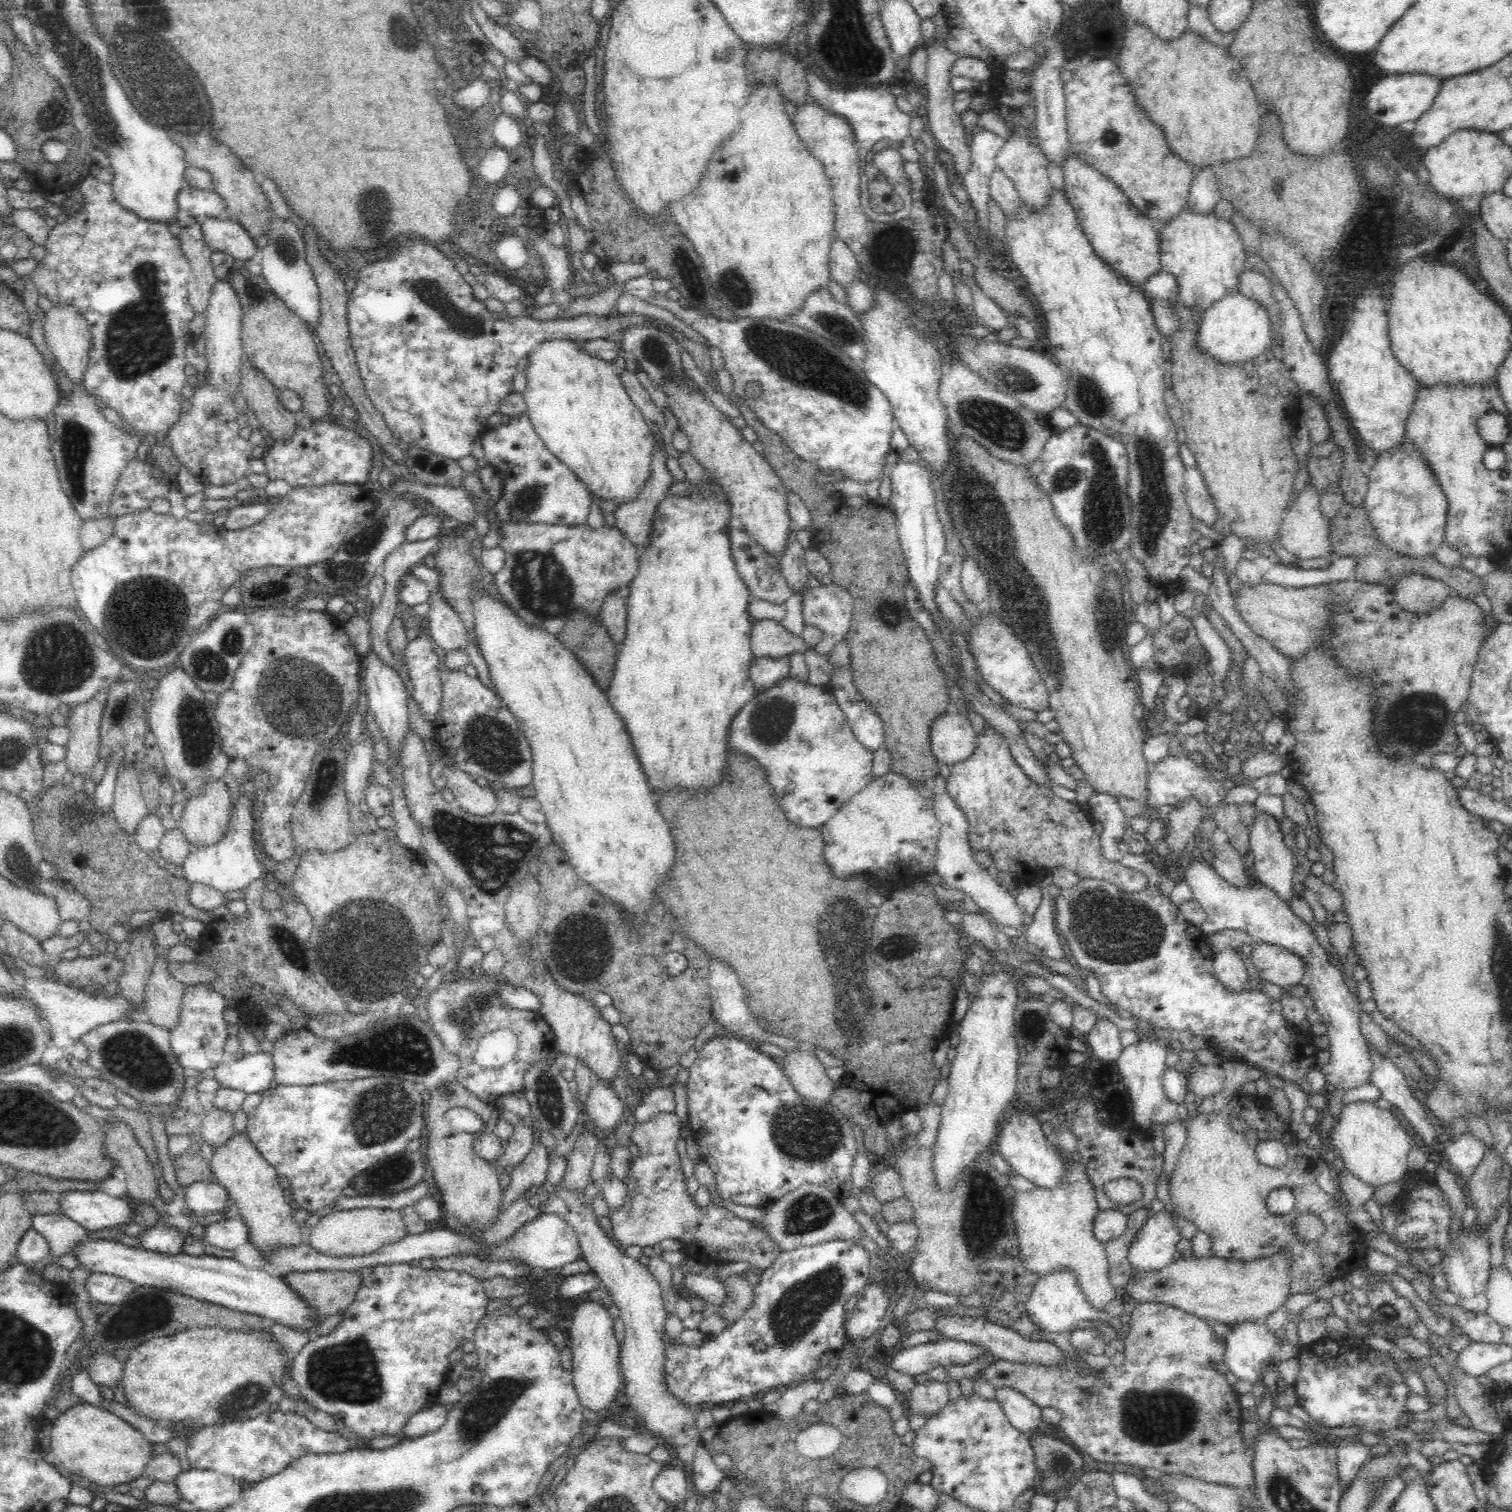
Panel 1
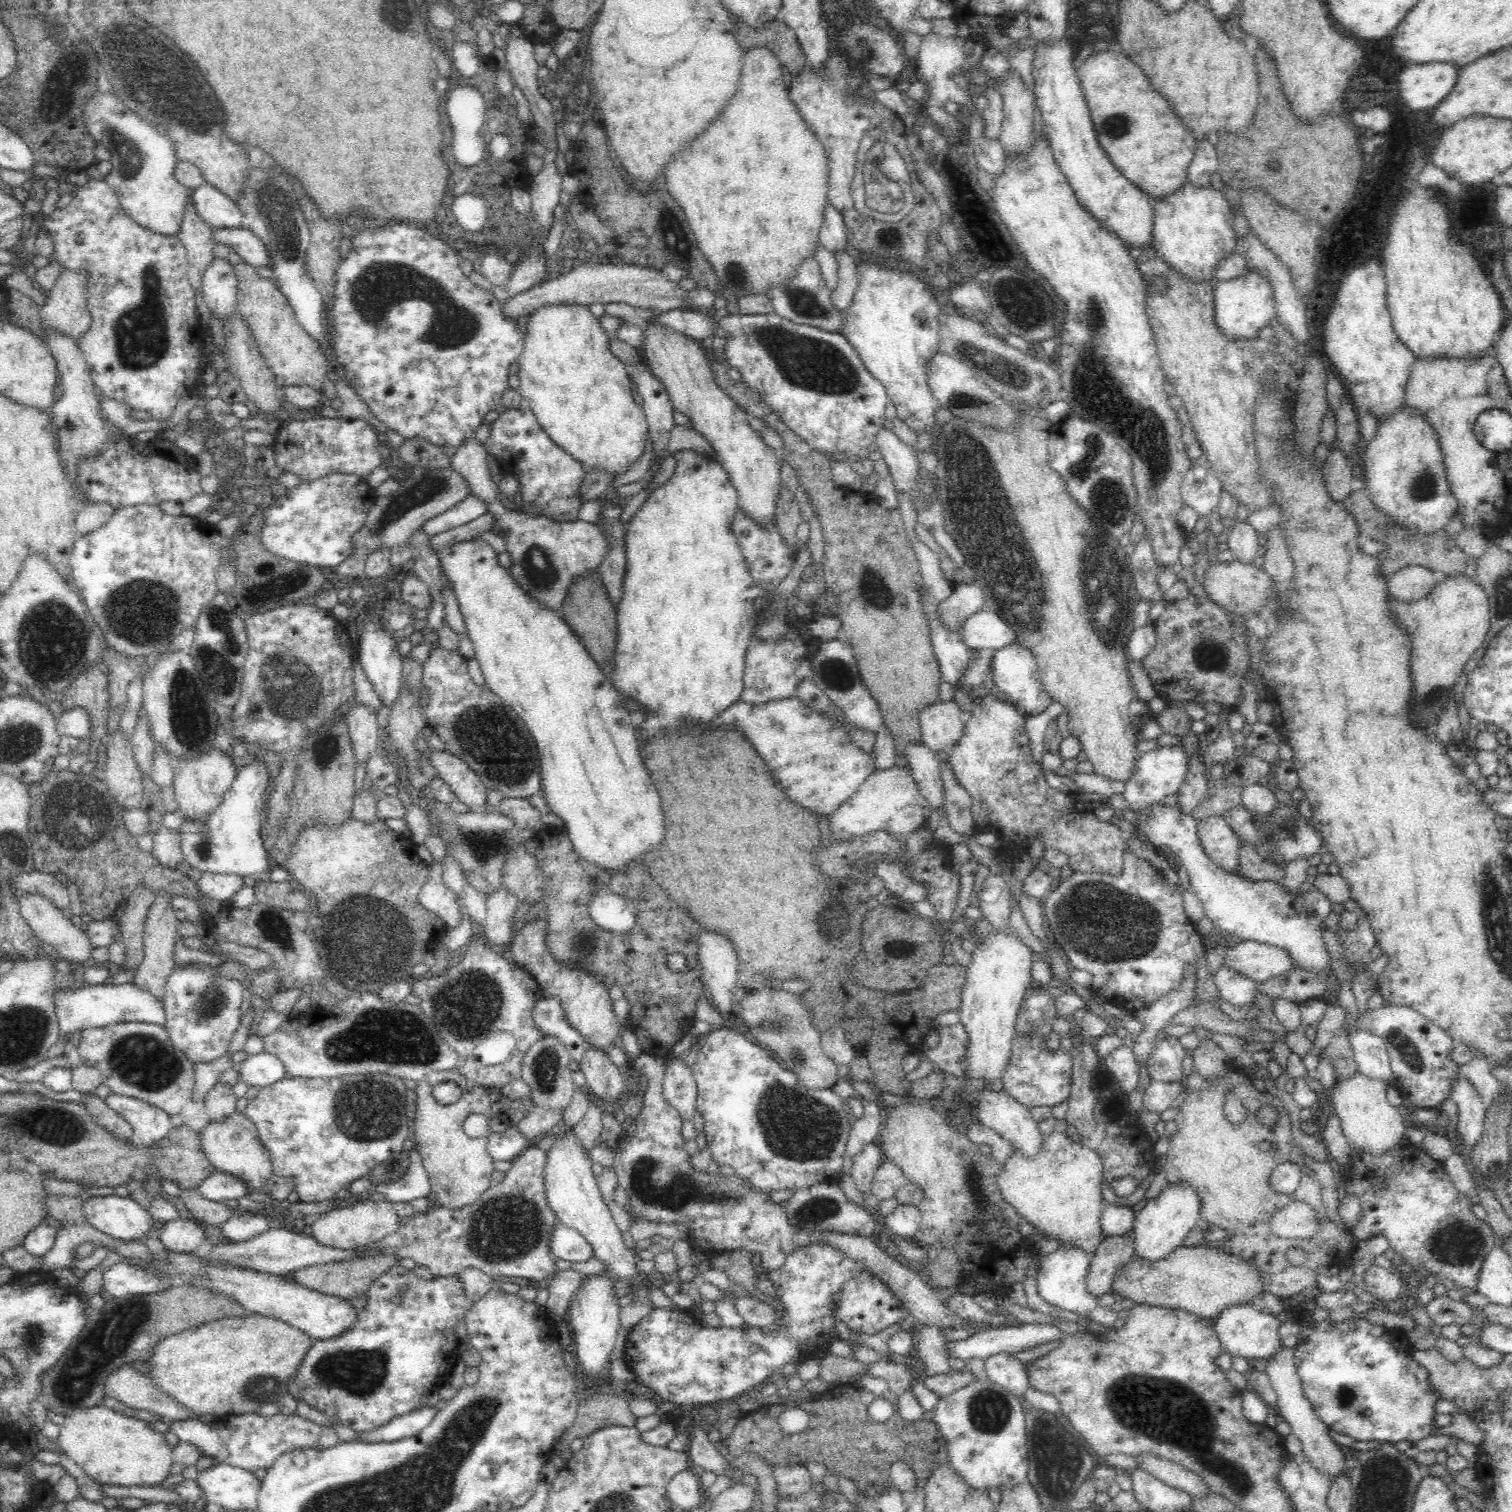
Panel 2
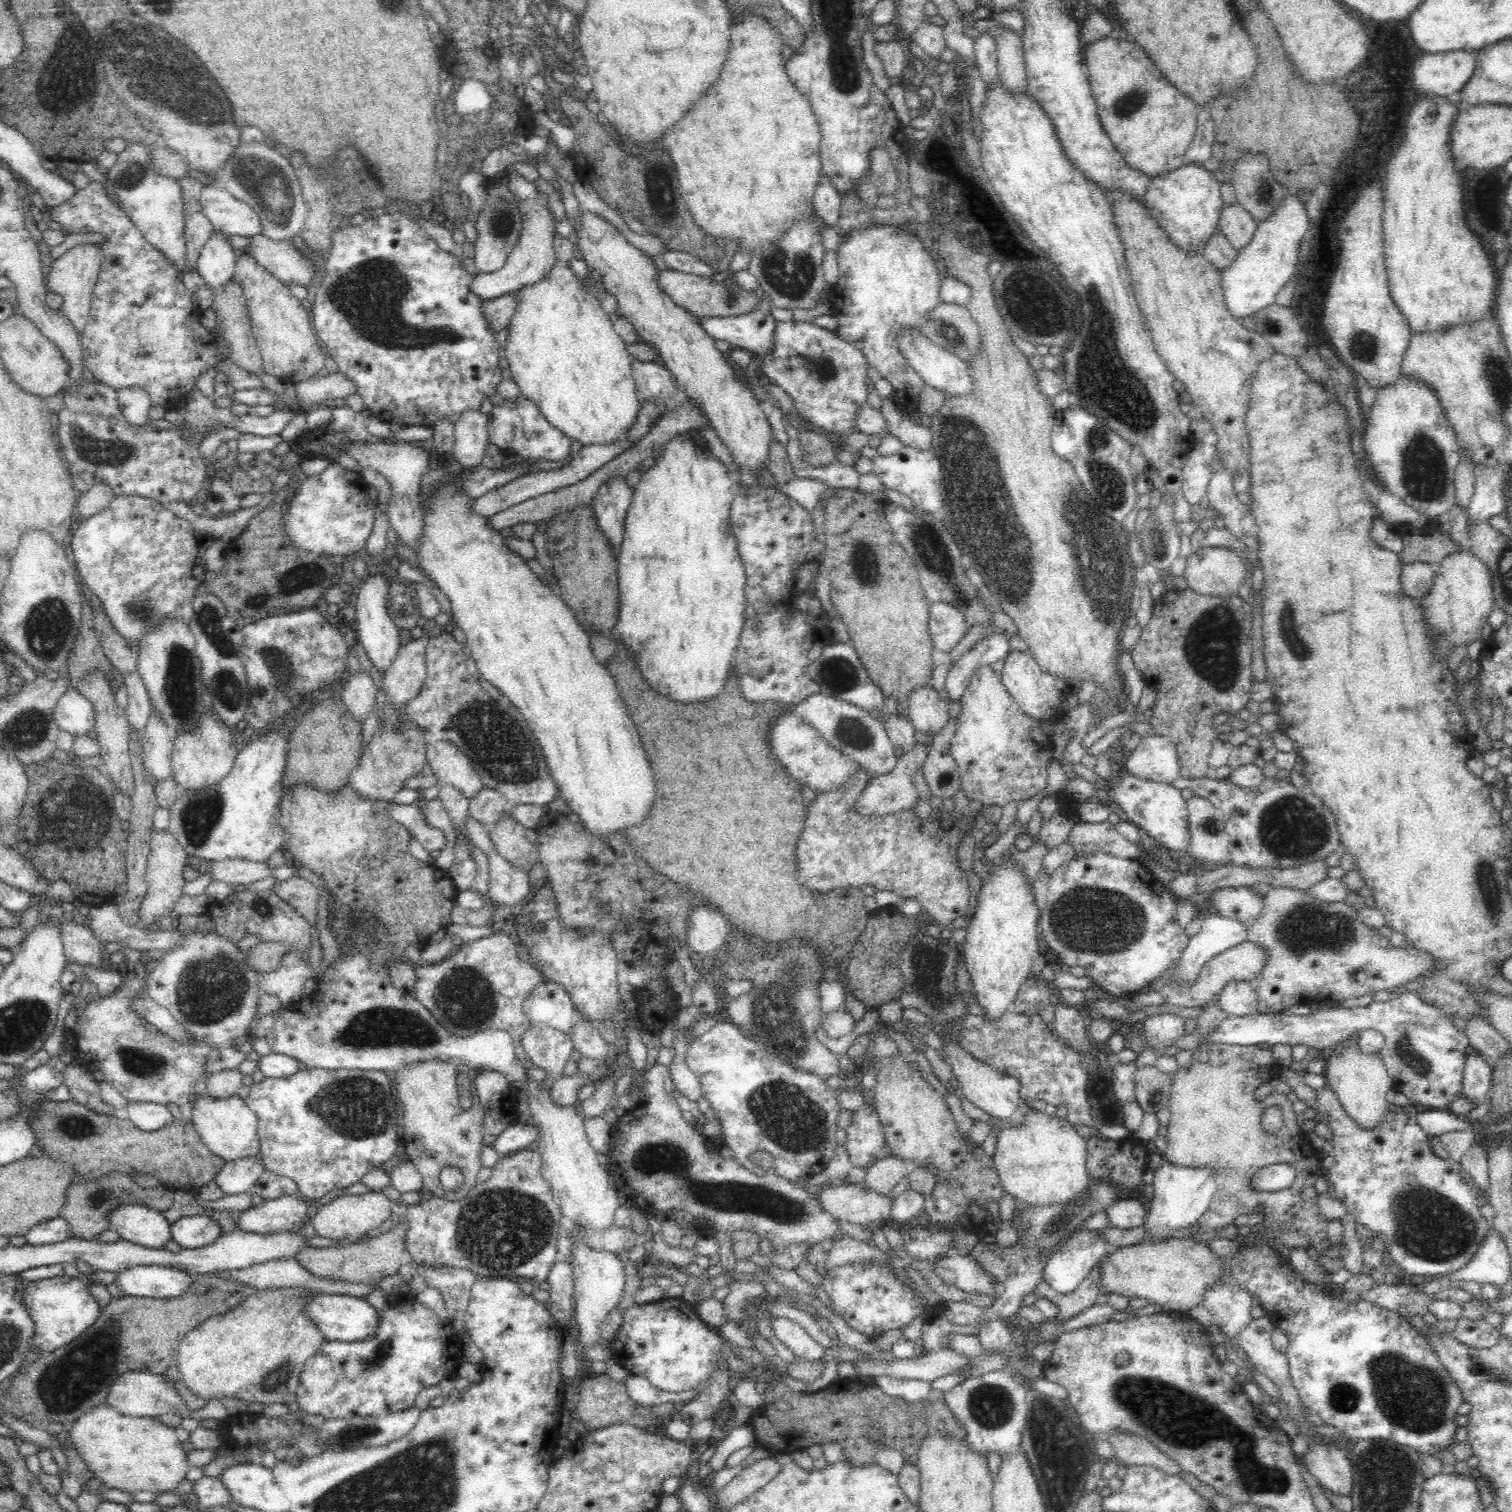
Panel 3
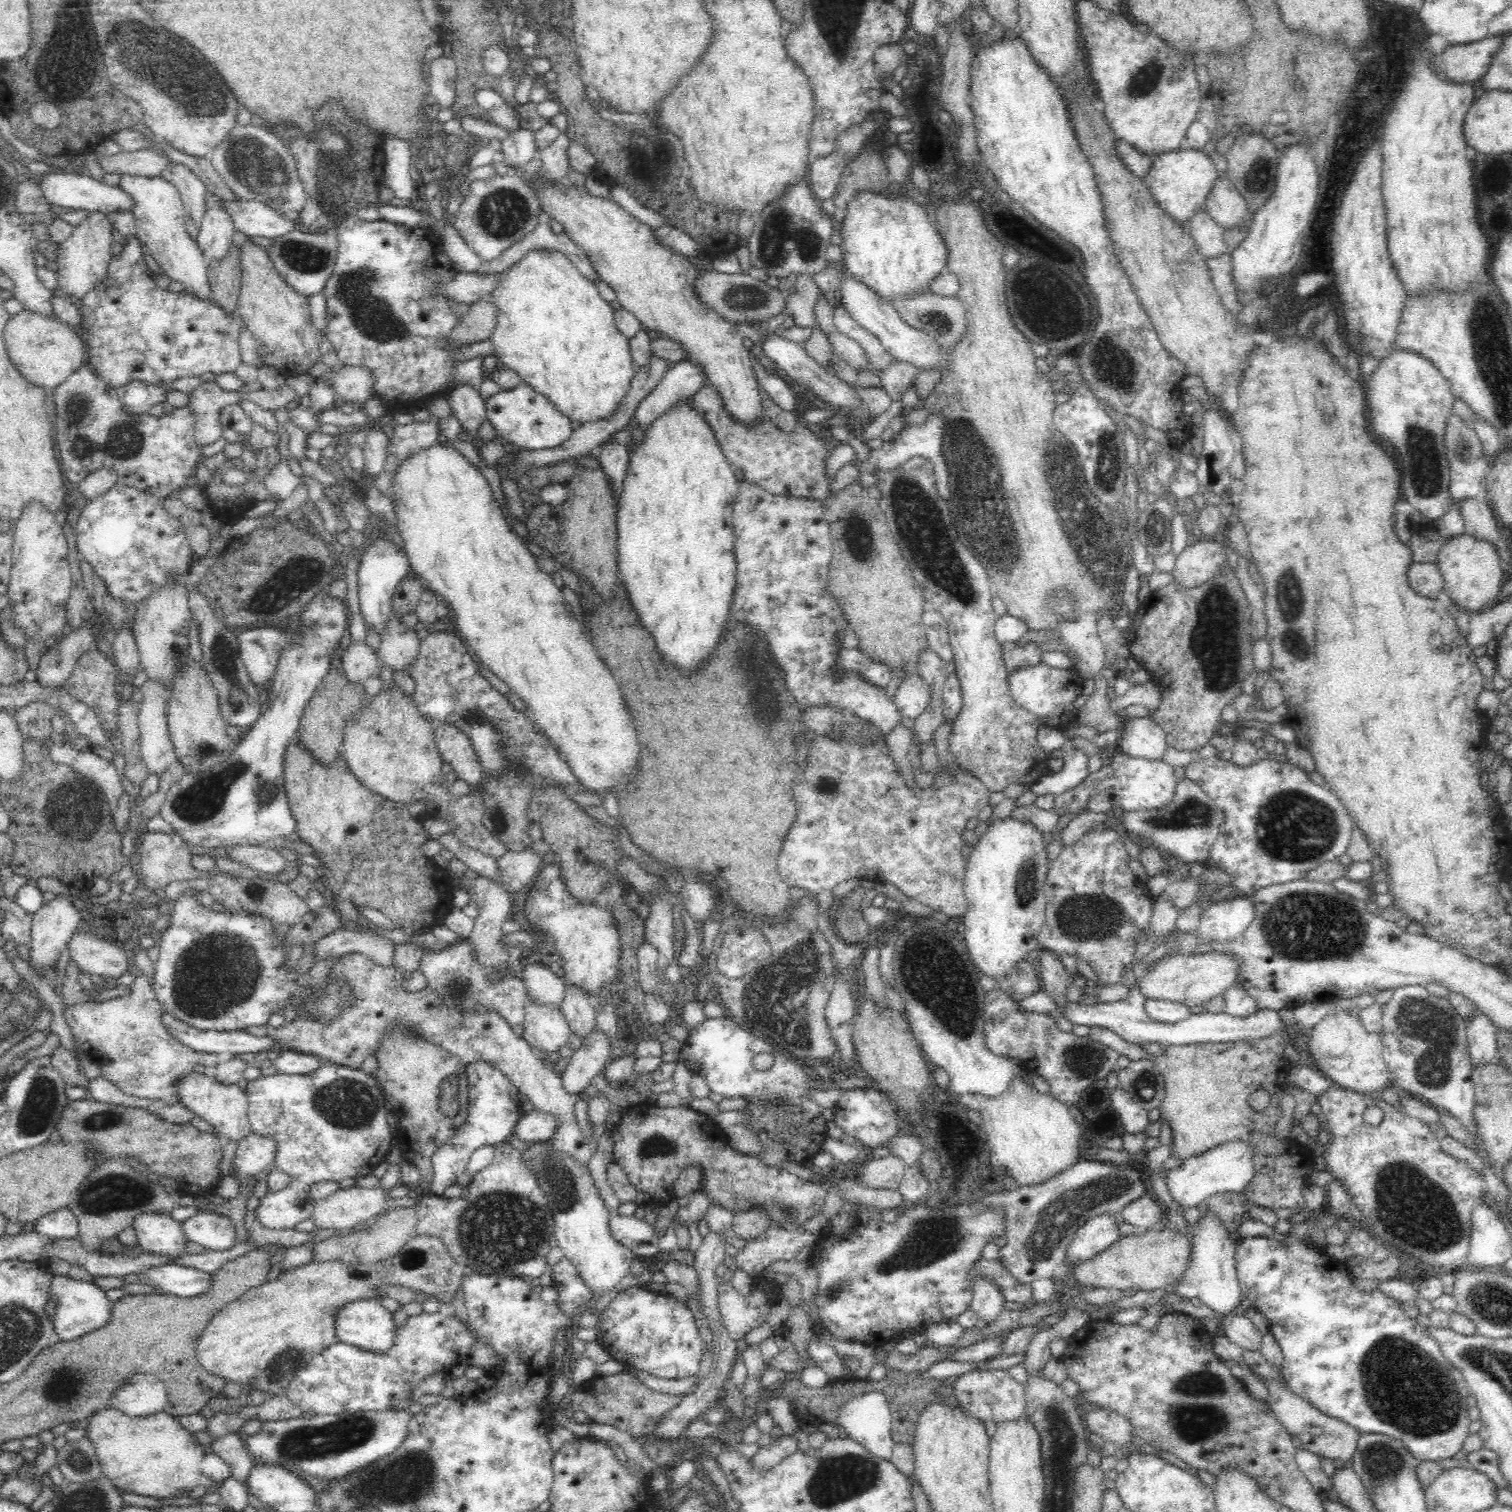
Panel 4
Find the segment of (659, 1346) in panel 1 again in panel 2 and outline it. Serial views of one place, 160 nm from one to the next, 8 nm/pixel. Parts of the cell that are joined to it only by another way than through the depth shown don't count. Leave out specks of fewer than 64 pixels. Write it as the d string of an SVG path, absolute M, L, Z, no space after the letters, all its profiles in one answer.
M560 1124L549 1133L555 1134L554 1145L547 1150L545 1193L550 1209L558 1223L565 1224L578 1231L590 1248L592 1257L598 1259L603 1265L602 1273L614 1279L620 1279L632 1287L632 1302L648 1303L651 1306L650 1277L637 1268L635 1250L631 1250L622 1243L622 1232L616 1226L610 1209L606 1207L602 1193L598 1189L598 1181L592 1174L592 1160L582 1147L576 1143L576 1135L572 1129Z

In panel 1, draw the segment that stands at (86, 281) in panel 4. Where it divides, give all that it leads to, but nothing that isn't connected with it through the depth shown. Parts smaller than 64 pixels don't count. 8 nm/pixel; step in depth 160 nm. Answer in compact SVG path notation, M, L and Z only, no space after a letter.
M52 305L42 315L43 332L47 347L60 365L60 369L66 373L70 381L76 385L82 385L85 377L85 370L89 361L89 348L91 347L91 334L88 321L72 305Z

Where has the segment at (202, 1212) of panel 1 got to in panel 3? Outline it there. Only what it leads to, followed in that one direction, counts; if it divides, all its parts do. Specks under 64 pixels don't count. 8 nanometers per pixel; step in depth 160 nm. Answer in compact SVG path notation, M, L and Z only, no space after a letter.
M258 1154L255 1157L226 1162L214 1182L225 1195L250 1193L250 1188L264 1172L262 1159Z

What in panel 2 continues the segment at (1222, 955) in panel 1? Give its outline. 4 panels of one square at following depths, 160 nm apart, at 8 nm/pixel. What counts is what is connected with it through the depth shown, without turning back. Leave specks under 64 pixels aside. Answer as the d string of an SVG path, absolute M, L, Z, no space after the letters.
M1226 965L1215 973L1215 983L1220 996L1234 1006L1248 1006L1254 1002L1257 982Z

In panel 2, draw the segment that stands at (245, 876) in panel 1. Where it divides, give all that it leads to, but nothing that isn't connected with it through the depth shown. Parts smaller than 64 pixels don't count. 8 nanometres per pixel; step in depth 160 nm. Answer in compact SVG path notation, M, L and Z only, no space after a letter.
M259 757L236 773L232 786L224 794L223 801L205 819L184 819L179 831L183 858L189 866L201 874L236 874L257 877L271 867L266 849L260 839L260 816L264 813L264 792L268 788L268 771Z

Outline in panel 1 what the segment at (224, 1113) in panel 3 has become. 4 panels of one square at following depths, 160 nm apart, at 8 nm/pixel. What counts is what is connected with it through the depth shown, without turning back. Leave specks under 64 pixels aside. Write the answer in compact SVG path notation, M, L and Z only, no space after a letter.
M237 1134L213 1152L211 1171L217 1182L234 1200L237 1216L248 1227L248 1242L264 1260L280 1247L299 1247L306 1242L307 1230L292 1215L290 1203L284 1199L288 1191L279 1183L276 1170L262 1159L248 1135Z

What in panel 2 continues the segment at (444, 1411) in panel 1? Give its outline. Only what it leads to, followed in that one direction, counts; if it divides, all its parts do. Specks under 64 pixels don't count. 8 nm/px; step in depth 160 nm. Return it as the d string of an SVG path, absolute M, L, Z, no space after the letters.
M423 1404L413 1412L393 1418L388 1425L378 1430L360 1433L360 1439L363 1442L376 1443L410 1438L422 1432L424 1428L428 1428L436 1414L438 1414L438 1407Z

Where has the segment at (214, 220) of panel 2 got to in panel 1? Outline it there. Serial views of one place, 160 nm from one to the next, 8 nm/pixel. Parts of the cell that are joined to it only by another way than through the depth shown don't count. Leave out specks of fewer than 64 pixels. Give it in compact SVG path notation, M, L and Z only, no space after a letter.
M183 181L180 192L176 194L177 208L180 213L185 213L193 217L216 216L223 218L225 203L220 195L214 191L200 191L190 182Z

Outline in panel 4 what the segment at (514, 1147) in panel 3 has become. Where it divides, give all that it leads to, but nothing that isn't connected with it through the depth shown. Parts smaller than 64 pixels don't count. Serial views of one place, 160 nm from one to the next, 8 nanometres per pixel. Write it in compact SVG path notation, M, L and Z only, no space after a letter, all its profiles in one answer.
M532 1110L520 1117L515 1126L514 1136L528 1144L547 1142L554 1130L556 1130L556 1117Z

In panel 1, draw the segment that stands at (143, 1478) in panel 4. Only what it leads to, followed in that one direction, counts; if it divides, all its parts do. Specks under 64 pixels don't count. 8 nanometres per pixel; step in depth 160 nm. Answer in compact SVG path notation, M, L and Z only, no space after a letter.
M81 1402L81 1404L68 1408L49 1422L52 1425L50 1449L54 1452L56 1460L64 1465L68 1472L72 1472L73 1475L78 1475L96 1485L114 1487L140 1478L146 1464L155 1456L153 1444L150 1444L138 1429L98 1405Z

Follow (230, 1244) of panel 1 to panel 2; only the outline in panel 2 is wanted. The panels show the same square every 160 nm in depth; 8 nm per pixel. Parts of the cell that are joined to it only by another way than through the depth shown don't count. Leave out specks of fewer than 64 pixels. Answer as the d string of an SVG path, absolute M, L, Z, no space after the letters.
M249 1212L242 1216L238 1216L236 1214L232 1215L230 1218L228 1218L228 1220L226 1220L226 1222L224 1222L224 1224L221 1224L219 1227L226 1241L244 1242L266 1231L269 1220L275 1220L275 1218L270 1215L270 1219L266 1219L266 1217L258 1215L258 1212Z

